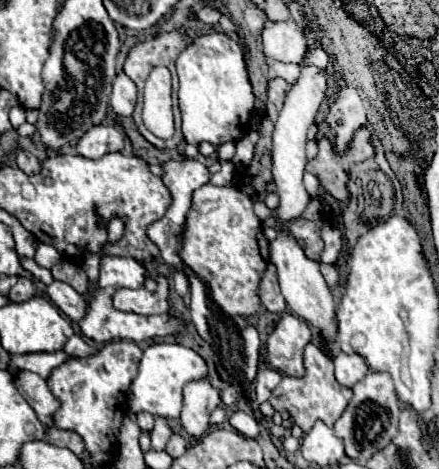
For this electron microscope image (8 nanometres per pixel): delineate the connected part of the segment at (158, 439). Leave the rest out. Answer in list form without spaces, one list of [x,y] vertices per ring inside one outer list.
[[[156,418],[156,424],[154,424],[154,430],[150,434],[152,438],[152,450],[164,450],[168,438],[172,436],[172,430],[168,426],[168,420],[164,418]]]

